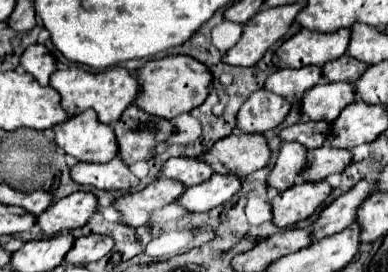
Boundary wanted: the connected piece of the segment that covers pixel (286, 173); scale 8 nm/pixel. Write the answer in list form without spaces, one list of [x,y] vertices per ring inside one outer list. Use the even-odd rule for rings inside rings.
[[[282,142],[278,150],[278,160],[266,178],[268,190],[282,192],[294,184],[302,166],[306,166],[306,150],[298,142]]]

